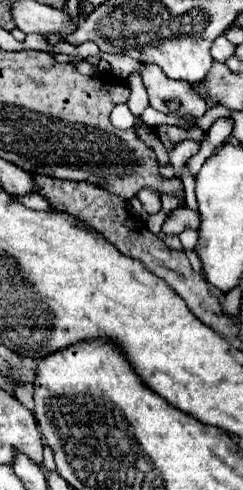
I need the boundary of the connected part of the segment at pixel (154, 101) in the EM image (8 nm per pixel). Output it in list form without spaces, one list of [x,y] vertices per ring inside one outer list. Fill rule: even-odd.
[[[143,64],[137,74],[141,76],[149,94],[149,102],[155,110],[175,114],[177,118],[183,116],[201,118],[205,114],[207,102],[199,100],[199,96],[191,92],[191,84],[167,78],[155,64]]]

